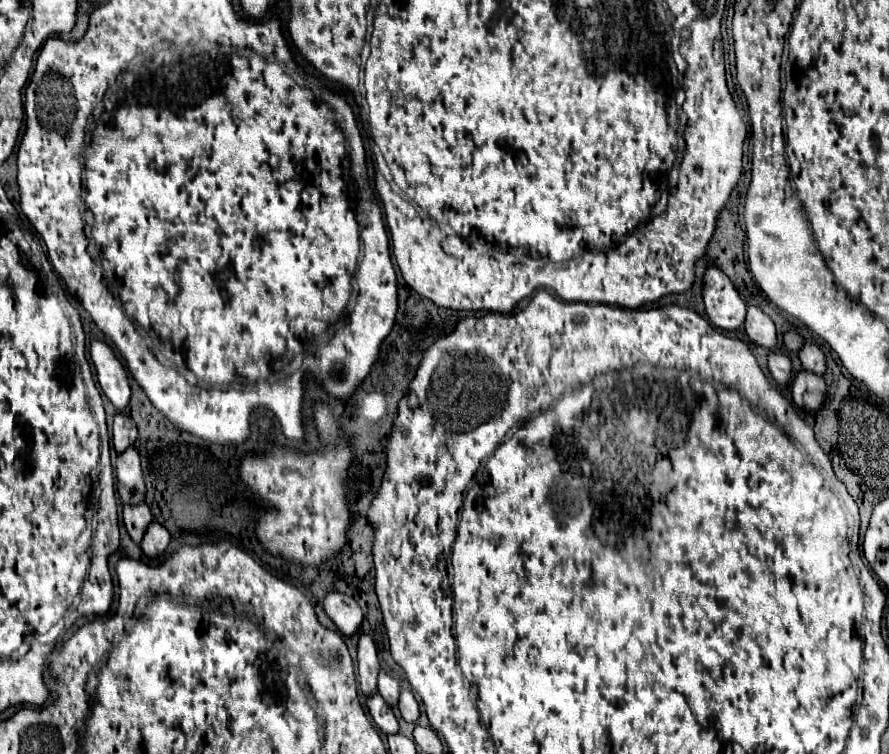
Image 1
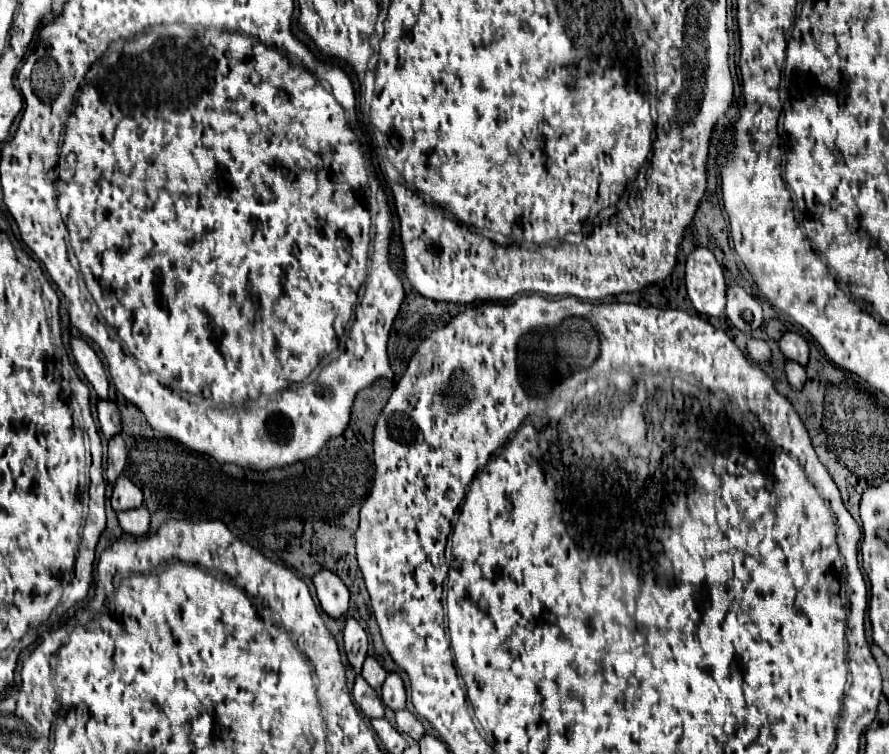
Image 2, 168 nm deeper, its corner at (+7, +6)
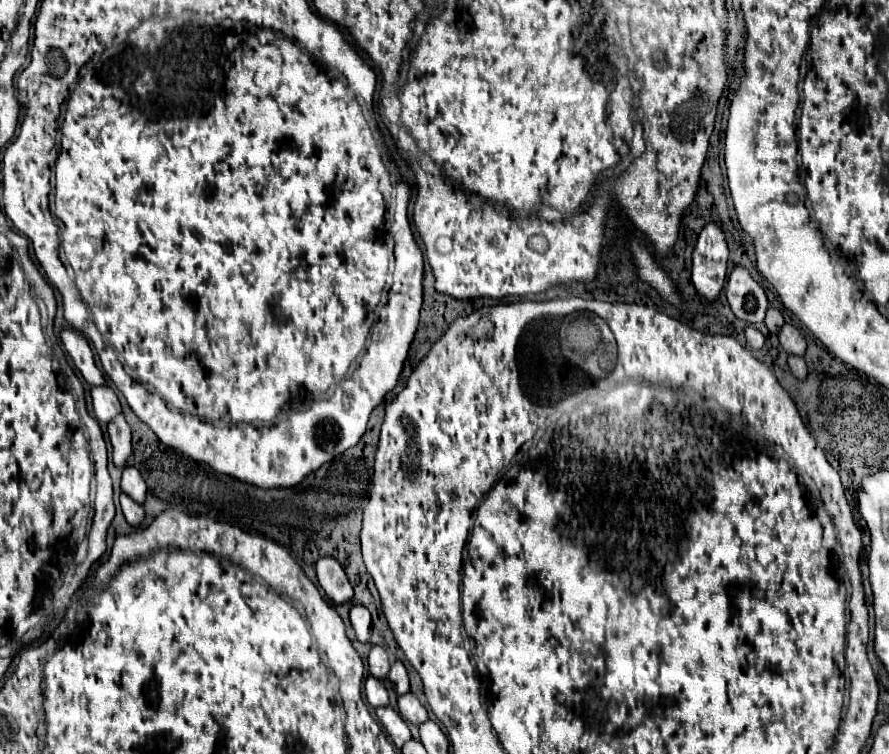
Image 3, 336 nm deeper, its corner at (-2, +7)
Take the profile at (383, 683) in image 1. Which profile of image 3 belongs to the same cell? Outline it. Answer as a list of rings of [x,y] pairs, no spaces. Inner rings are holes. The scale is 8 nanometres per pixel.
[[[373,647],[369,651],[369,657],[367,657],[367,663],[369,663],[369,673],[377,679],[385,679],[387,673],[389,673],[389,653],[383,649],[383,647]]]

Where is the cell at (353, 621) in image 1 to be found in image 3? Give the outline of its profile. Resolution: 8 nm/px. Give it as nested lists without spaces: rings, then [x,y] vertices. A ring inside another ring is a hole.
[[[321,557],[315,563],[317,569],[317,579],[319,585],[323,587],[325,595],[333,601],[333,603],[347,603],[353,599],[353,587],[343,571],[343,567],[339,565],[337,559],[333,557]]]

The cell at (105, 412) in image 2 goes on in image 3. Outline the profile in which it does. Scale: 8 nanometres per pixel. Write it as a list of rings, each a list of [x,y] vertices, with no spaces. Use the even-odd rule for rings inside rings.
[[[107,385],[101,387],[91,387],[91,401],[93,401],[93,413],[97,417],[97,421],[101,423],[109,423],[117,413],[121,413],[121,405],[119,399],[115,395],[115,391]]]

